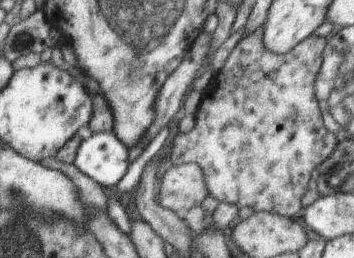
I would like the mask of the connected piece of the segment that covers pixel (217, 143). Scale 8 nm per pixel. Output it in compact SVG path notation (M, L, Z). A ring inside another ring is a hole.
M263 25L239 40L223 68L216 72L211 84L202 92L192 130L185 134L178 131L171 140L171 162L175 166L197 162L203 167L208 190L217 203L233 203L239 209L249 206L255 211L275 212L293 218L301 210L299 196L305 194L311 172L327 161L337 146L337 138L323 124L319 99L315 98L313 90L315 74L321 69L321 50L327 40L318 34L285 54L269 52L263 41Z

